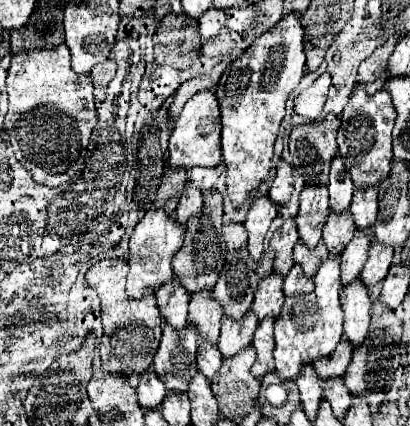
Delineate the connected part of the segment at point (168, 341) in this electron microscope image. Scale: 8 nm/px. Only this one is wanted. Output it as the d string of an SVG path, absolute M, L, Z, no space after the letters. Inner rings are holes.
M164 322L160 348L154 356L154 370L166 382L168 390L188 390L188 380L198 372L196 368L198 330L190 324L174 330Z

